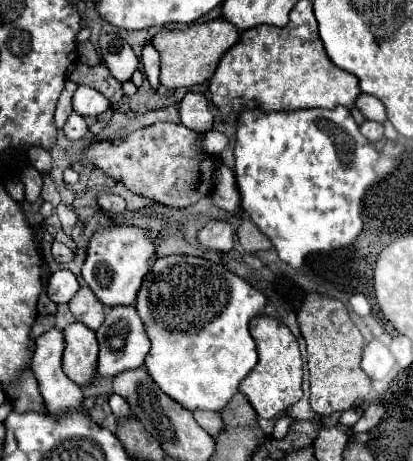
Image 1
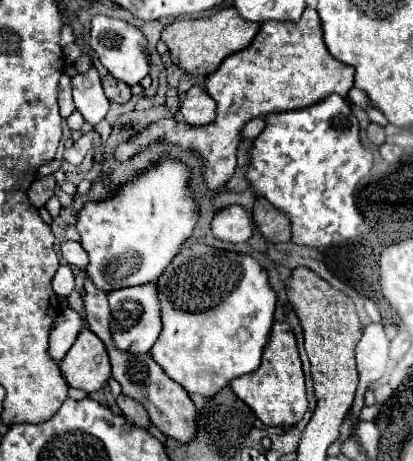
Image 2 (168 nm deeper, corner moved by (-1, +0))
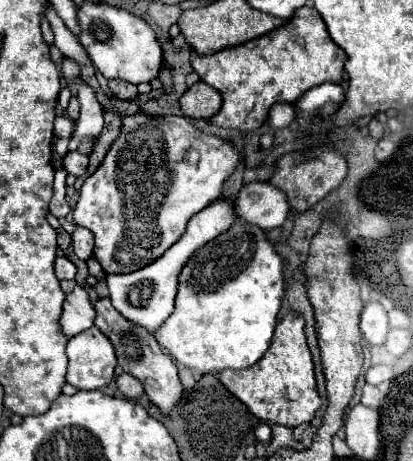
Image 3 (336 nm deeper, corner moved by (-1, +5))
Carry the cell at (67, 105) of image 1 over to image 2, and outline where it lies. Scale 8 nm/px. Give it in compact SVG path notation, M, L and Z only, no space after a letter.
M63 75L59 81L59 109L61 109L63 119L67 119L75 111L75 105L71 99L71 77L69 75Z

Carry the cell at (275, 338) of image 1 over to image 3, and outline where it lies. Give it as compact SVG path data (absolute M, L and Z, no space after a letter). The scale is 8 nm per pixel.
M289 312L275 328L273 342L265 356L247 370L225 370L217 374L223 386L239 398L253 416L263 422L295 428L309 424L321 408L317 380L313 370L313 356L305 336L305 318L299 312Z

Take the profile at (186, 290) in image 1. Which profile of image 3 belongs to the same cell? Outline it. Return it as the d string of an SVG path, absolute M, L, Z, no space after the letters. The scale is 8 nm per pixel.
M245 220L243 224L231 226L227 232L199 248L181 270L175 310L155 332L159 344L179 366L187 366L195 370L195 374L221 372L225 368L241 370L253 366L271 344L281 298L285 294L285 266L287 260L277 254L275 244L269 240L265 230L253 228L253 224L245 224Z

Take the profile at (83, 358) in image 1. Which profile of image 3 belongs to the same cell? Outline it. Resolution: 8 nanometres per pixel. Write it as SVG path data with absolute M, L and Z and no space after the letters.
M97 326L69 338L67 358L67 382L77 390L99 390L115 376L113 344Z

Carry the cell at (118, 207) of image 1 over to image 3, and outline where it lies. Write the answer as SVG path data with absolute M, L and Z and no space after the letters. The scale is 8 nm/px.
M67 152L67 156L63 158L63 166L69 174L73 176L83 176L85 168L87 168L87 156L81 152Z

